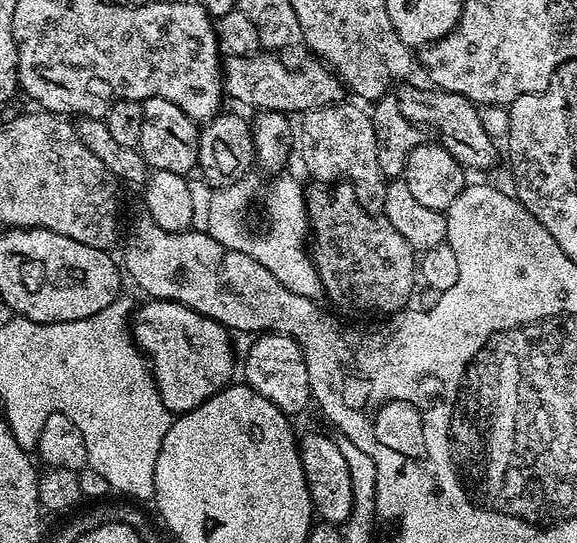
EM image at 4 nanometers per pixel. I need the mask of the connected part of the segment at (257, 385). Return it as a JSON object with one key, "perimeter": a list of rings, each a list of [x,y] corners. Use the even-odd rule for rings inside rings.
{"perimeter":[[[265,331],[258,334],[252,341],[243,363],[244,384],[247,384],[257,394],[279,407],[288,417],[295,417],[310,404],[310,376],[307,375],[306,361],[297,341],[282,333]]]}

